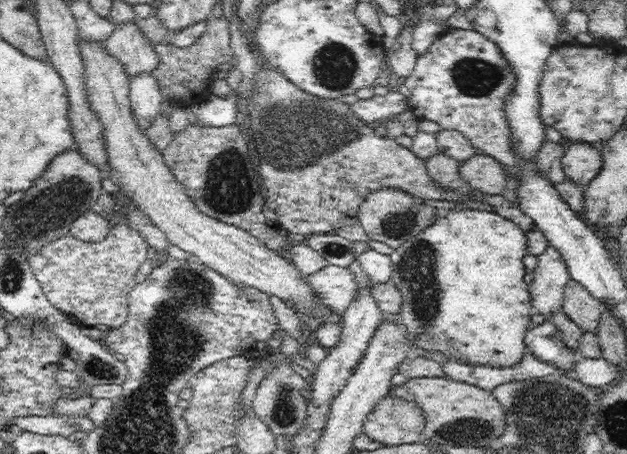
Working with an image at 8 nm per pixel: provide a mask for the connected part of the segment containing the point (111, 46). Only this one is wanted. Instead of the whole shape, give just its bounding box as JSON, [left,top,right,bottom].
[104,22,159,78]

